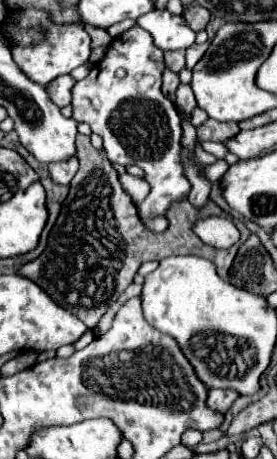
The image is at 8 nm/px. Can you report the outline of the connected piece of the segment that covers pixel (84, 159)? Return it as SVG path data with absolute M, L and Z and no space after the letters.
M77 135L77 159L79 171L69 185L69 195L65 197L61 213L49 233L47 249L19 269L23 277L29 277L43 287L57 305L79 317L89 329L95 329L109 305L115 303L133 283L135 273L145 261L165 259L171 255L205 257L215 263L219 277L227 277L239 245L249 237L247 227L239 227L241 241L237 245L225 251L209 247L193 233L195 221L203 219L205 213L203 209L193 209L185 199L171 207L167 231L155 233L139 219L137 207L123 191L117 171L105 157L105 151L95 149L87 135Z

